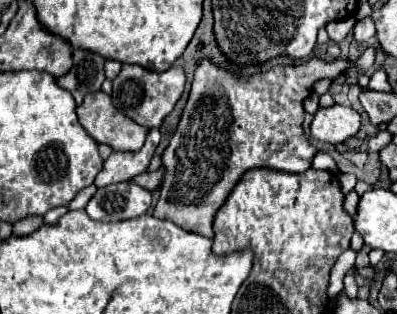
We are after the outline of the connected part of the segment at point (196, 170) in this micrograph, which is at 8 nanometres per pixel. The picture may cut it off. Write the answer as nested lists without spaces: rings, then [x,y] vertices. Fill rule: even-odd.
[[[367,48],[357,61],[334,60],[324,62],[320,58],[312,58],[306,64],[298,66],[274,66],[268,72],[252,74],[252,76],[238,76],[222,70],[218,64],[214,64],[210,58],[200,58],[194,80],[190,88],[190,96],[184,104],[180,122],[170,138],[168,148],[162,154],[162,162],[166,166],[166,178],[160,190],[158,204],[154,206],[156,218],[174,220],[178,226],[182,226],[188,232],[198,232],[206,238],[212,238],[212,218],[230,194],[230,190],[236,186],[236,182],[242,178],[242,174],[250,168],[278,168],[284,172],[306,172],[312,166],[312,158],[316,156],[316,148],[308,142],[302,122],[304,122],[304,100],[312,94],[312,86],[316,80],[322,80],[326,76],[340,76],[346,69],[356,65],[367,70],[374,63],[376,50]]]

